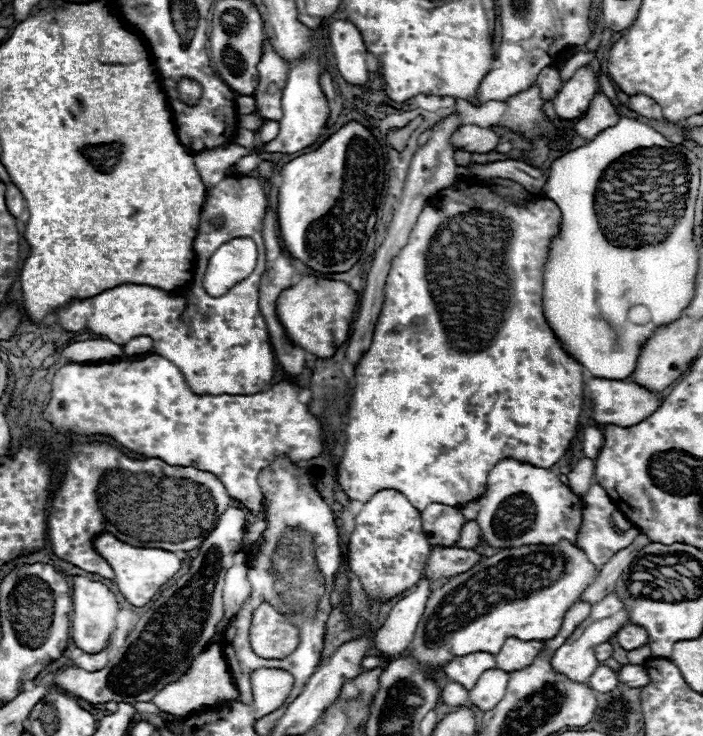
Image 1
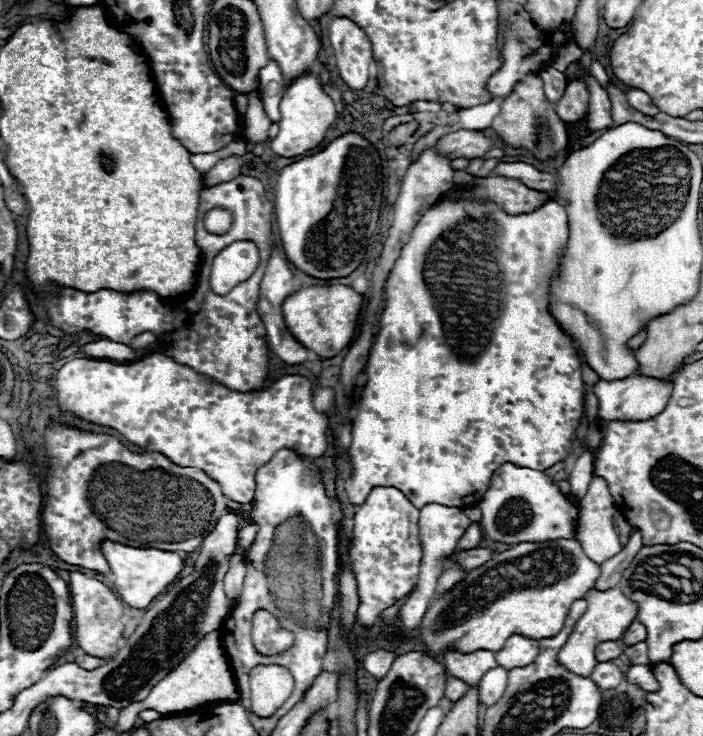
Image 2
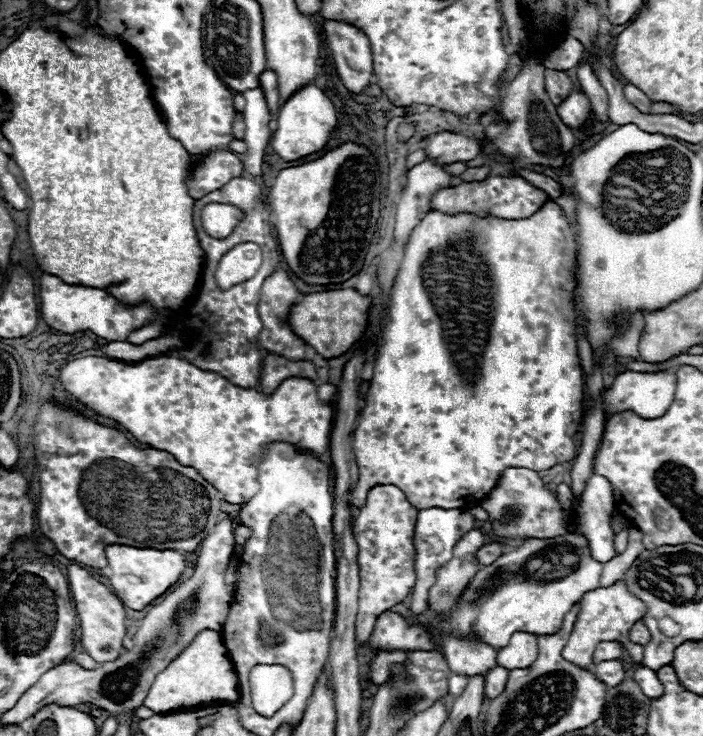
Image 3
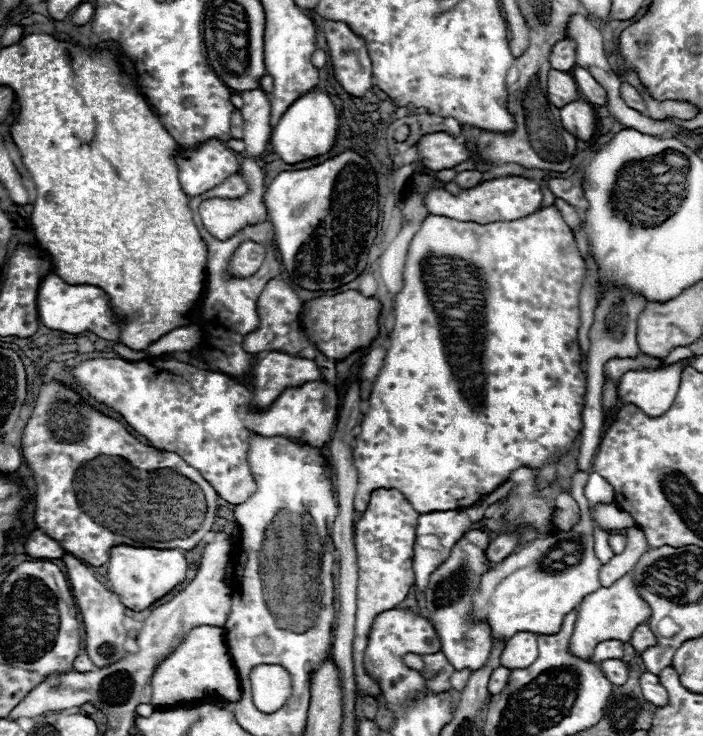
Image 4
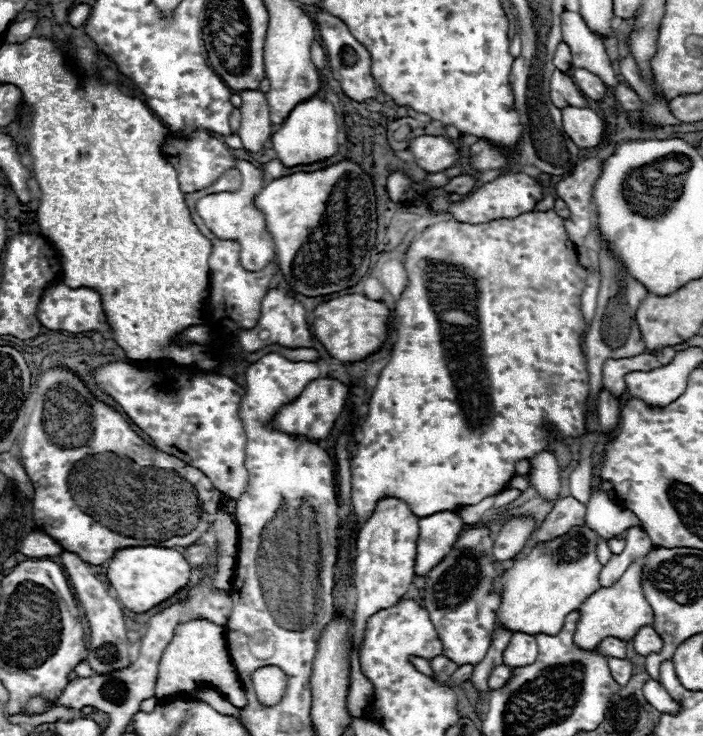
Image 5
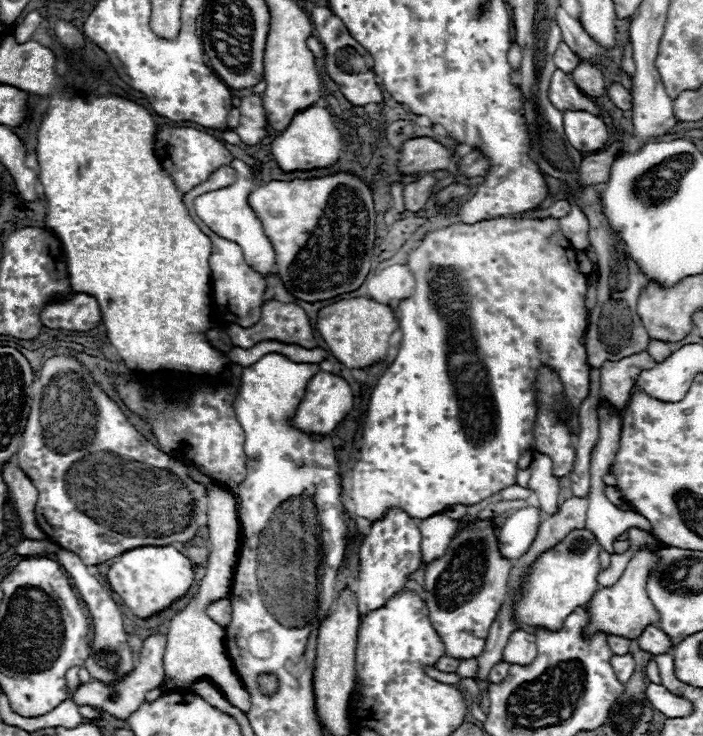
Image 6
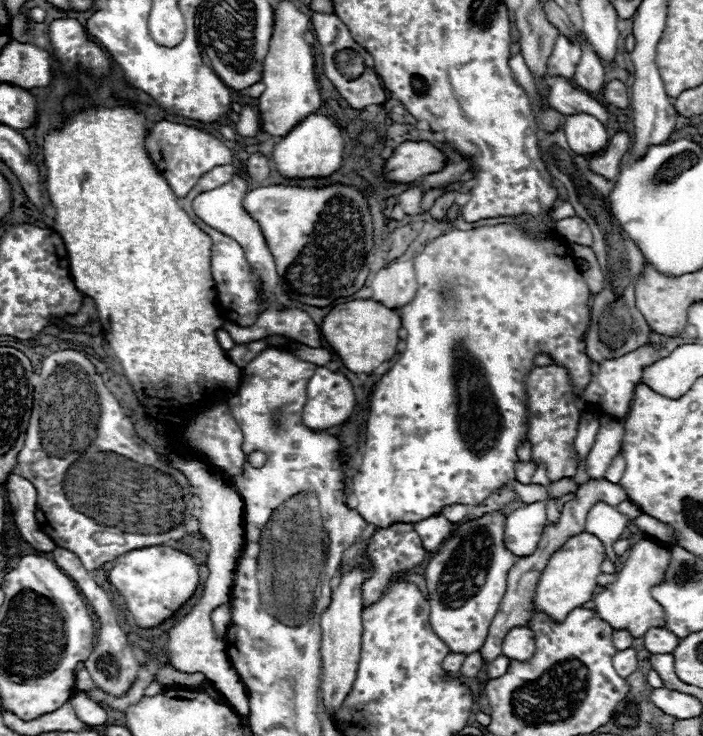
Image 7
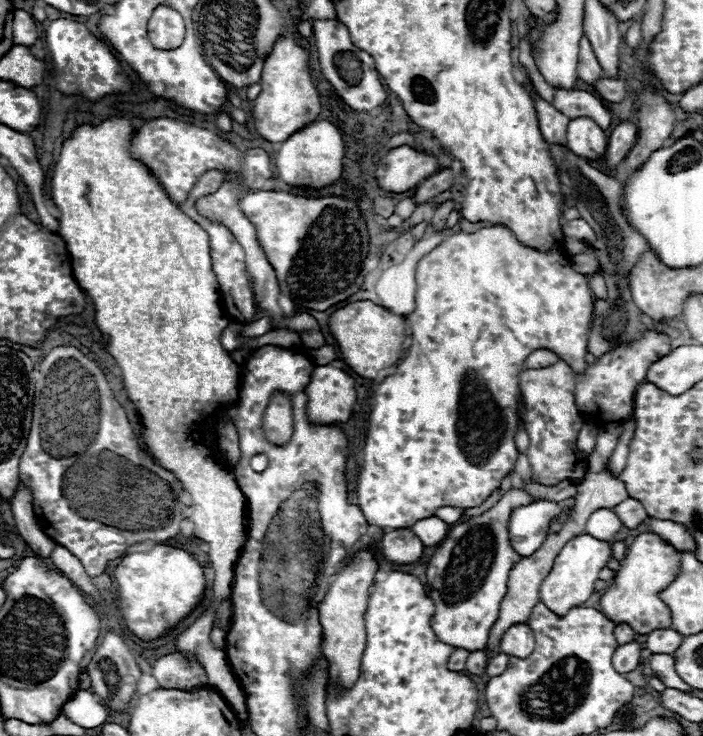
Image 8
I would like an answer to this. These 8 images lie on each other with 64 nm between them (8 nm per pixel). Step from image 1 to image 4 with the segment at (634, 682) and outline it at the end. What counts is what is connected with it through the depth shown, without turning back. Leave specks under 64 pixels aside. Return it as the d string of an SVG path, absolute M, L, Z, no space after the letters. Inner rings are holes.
M644 672L640 676L640 688L644 692L644 698L648 702L652 702L654 706L664 706L668 700L668 694L664 690L664 686L658 682L658 676L652 672Z

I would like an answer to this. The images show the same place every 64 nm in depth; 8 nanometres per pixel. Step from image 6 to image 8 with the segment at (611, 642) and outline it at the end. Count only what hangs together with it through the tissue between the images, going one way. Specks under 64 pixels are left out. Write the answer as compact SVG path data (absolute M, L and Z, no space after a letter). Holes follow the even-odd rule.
M618 624L614 628L614 636L616 636L616 642L618 644L628 644L628 640L634 640L636 638L634 630L628 624Z

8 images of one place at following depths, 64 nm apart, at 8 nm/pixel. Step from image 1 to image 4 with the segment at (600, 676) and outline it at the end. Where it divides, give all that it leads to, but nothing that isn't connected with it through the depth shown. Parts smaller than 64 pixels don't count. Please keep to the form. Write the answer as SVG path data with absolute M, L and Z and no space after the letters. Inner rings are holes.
M604 660L604 662L600 662L600 670L616 686L620 686L628 680L628 664L624 660Z

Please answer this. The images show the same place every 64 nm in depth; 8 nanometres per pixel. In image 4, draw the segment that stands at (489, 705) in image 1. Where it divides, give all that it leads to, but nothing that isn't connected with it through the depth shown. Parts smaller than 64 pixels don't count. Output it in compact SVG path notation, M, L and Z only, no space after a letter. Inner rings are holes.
M500 666L500 668L494 668L492 670L492 676L490 676L490 682L488 682L488 692L494 696L496 692L502 692L504 686L508 684L508 678L510 678L510 670Z

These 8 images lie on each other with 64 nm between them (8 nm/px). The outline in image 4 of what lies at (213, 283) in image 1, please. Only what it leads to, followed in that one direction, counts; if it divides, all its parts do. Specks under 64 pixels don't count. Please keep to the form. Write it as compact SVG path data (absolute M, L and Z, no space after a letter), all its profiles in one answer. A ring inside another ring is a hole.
M246 240L236 248L236 252L228 264L228 274L236 276L236 278L248 278L260 270L264 256L266 256L266 250L262 244Z

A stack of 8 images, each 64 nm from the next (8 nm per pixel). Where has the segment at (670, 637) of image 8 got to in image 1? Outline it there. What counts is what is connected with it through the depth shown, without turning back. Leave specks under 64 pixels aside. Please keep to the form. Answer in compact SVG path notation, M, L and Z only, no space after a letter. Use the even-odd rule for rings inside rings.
M626 624L616 632L616 640L624 650L636 650L636 648L648 644L648 632L640 626Z

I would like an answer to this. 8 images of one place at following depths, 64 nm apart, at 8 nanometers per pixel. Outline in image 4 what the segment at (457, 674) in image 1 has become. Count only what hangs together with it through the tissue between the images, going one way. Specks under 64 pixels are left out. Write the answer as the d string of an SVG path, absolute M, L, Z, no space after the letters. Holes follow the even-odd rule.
M470 530L466 532L452 548L450 558L440 564L432 576L426 590L426 608L432 618L432 624L440 636L442 652L448 658L448 662L456 670L468 668L470 672L480 670L492 652L492 638L490 638L490 626L484 622L470 624L468 610L470 610L470 598L472 592L480 584L480 576L488 570L488 560L484 556L484 550L488 548L490 540L488 534L482 530Z

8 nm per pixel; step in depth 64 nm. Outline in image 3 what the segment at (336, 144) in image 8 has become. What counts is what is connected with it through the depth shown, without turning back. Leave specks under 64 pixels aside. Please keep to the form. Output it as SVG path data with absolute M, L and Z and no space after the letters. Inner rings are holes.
M306 84L300 90L296 90L282 106L278 112L278 130L270 138L272 150L282 158L282 160L298 160L306 154L318 152L326 146L332 128L336 126L336 110L330 98L314 84Z

